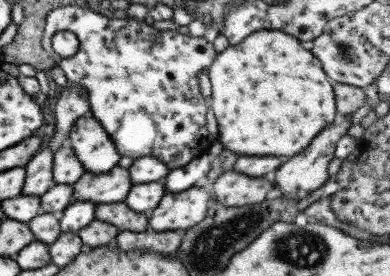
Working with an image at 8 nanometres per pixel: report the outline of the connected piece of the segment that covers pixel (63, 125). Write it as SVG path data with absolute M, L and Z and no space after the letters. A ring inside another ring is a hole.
M68 83L68 86L60 88L59 91L60 96L57 97L56 105L54 105L56 128L48 144L48 149L52 154L58 147L68 144L68 135L73 129L74 121L89 113L83 87Z

